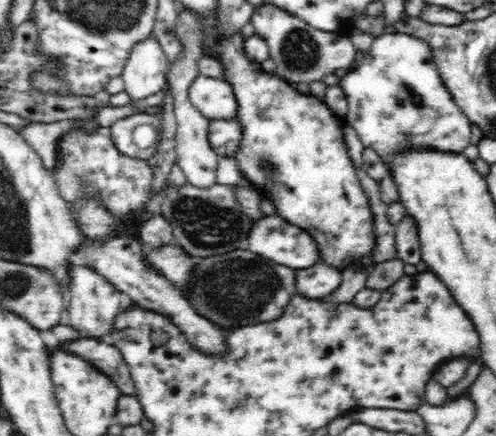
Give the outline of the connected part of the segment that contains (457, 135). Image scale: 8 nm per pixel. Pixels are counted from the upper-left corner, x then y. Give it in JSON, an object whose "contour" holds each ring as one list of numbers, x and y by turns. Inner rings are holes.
{"contour":[[388,30,373,40,356,72,339,74,339,87,348,105,344,122,354,128,364,147,376,151,384,163,395,153,419,149,462,153,470,145,472,123,442,83,433,58,426,41]]}

